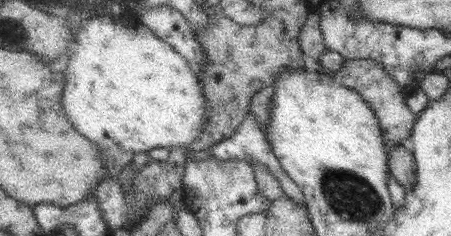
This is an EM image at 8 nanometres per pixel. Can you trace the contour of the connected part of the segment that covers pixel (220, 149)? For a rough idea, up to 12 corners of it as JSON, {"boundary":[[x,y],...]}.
{"boundary":[[248,112],[211,157],[263,165],[283,195],[305,207],[303,193],[283,171],[261,127]]}

